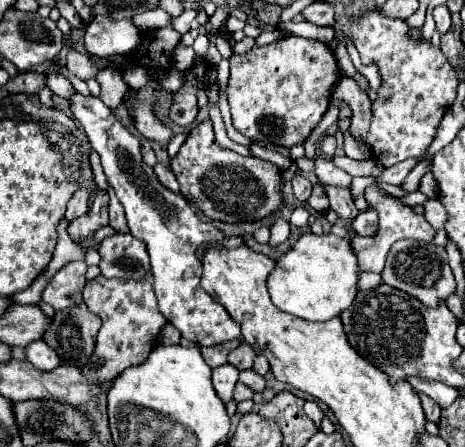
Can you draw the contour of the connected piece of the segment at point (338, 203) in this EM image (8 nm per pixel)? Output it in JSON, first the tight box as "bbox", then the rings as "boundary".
{"bbox":[325,185,359,239],"boundary":[[[325,185],[325,191],[327,191],[327,197],[329,197],[331,209],[335,209],[335,213],[339,215],[339,219],[345,223],[347,233],[349,233],[349,239],[359,237],[359,233],[355,233],[353,227],[351,227],[351,223],[353,223],[353,219],[359,215],[359,211],[357,211],[357,207],[355,207],[355,203],[353,203],[353,197],[351,197],[349,189]]]}

